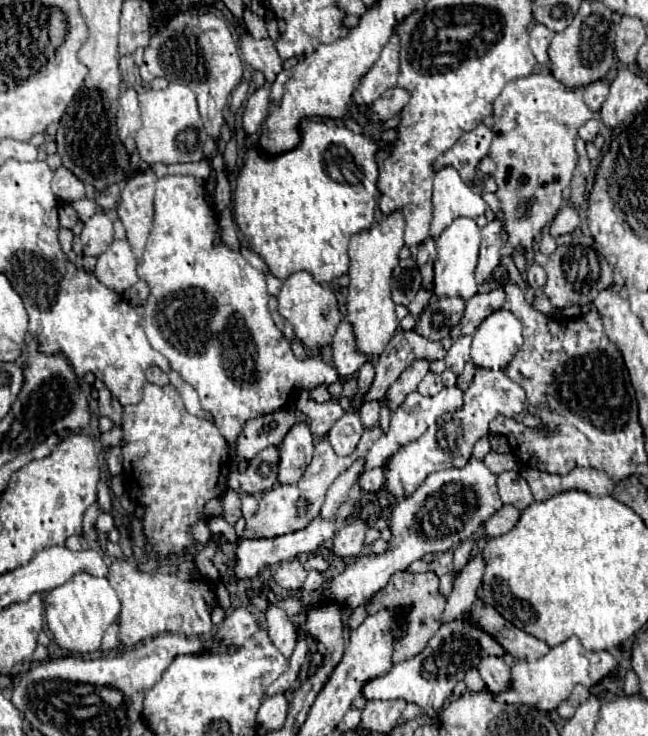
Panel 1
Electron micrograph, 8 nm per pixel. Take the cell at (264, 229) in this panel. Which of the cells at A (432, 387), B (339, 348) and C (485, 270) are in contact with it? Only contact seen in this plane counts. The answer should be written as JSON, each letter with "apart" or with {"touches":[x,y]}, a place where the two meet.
{"A":"apart","B":"apart","C":"apart"}

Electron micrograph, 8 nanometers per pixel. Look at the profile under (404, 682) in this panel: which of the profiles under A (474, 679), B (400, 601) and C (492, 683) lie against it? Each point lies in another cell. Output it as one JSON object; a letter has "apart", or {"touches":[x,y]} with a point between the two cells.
{"A":{"touches":[467,671]},"B":{"touches":[423,649]},"C":{"touches":[488,656]}}

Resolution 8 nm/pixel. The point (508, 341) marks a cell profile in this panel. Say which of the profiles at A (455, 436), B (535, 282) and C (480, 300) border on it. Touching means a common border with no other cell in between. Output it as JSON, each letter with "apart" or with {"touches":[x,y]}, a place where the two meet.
{"A":{"touches":[490,368]},"B":"apart","C":{"touches":[485,318]}}

